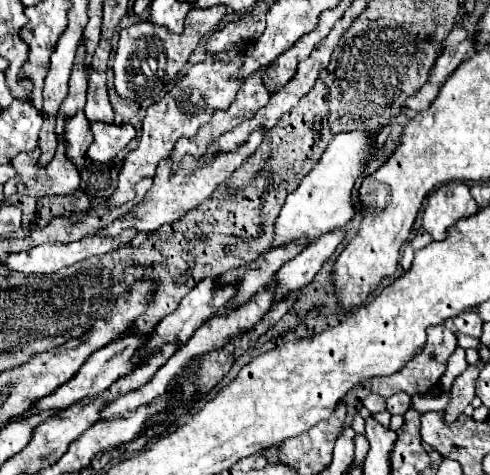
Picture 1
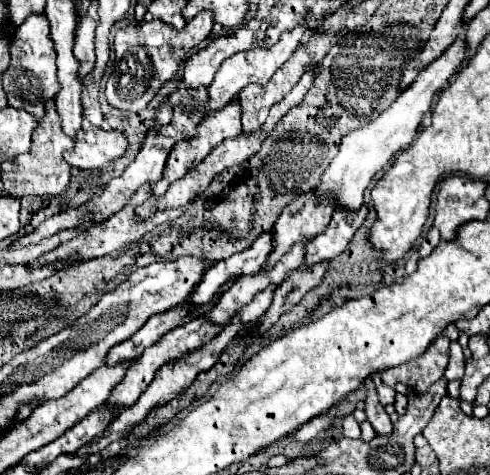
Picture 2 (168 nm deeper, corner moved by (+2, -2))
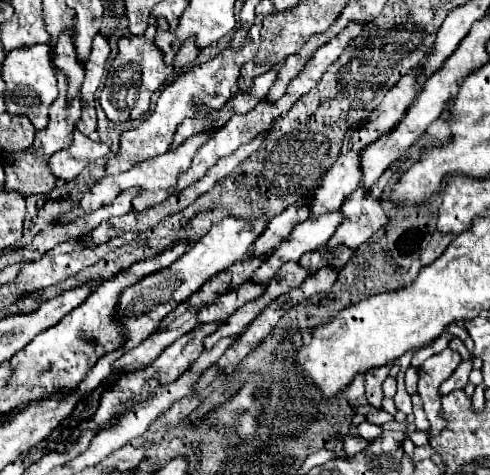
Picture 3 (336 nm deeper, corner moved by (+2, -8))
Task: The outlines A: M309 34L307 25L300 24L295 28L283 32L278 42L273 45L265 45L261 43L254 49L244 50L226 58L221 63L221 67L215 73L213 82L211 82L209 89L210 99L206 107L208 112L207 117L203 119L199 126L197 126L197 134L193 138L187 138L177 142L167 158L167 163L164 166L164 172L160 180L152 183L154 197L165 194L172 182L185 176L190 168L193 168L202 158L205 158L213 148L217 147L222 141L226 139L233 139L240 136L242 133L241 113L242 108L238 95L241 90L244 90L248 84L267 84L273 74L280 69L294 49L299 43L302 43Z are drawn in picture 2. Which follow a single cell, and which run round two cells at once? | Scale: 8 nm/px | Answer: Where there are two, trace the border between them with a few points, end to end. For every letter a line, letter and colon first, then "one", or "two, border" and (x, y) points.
A: two, border (237, 97), (220, 109), (208, 112)

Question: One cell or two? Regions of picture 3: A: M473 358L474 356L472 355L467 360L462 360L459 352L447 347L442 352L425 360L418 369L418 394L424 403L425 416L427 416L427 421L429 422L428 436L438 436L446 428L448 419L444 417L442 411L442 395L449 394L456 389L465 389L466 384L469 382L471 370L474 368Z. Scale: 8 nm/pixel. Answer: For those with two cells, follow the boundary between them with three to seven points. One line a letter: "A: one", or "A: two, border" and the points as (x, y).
A: two, border (462, 360), (450, 376), (440, 385), (439, 392), (441, 395)

